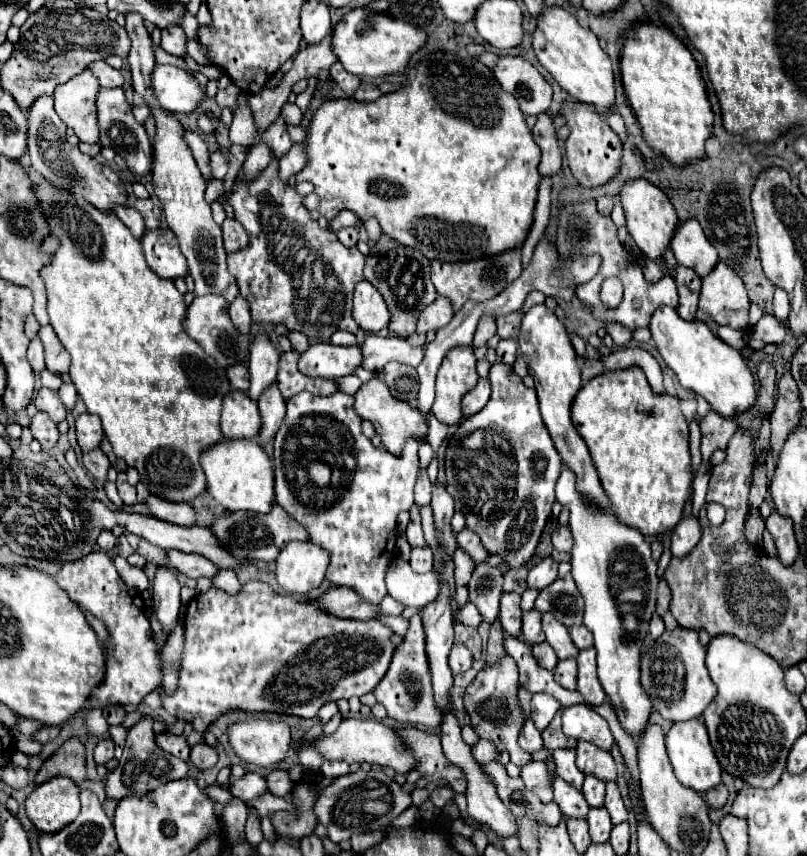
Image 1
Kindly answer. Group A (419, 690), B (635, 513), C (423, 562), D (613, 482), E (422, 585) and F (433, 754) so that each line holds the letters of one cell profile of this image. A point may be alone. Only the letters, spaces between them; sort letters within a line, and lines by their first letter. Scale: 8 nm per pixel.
A
B D
C
E
F

